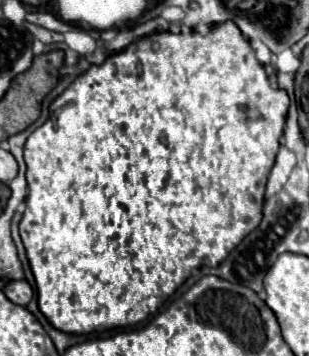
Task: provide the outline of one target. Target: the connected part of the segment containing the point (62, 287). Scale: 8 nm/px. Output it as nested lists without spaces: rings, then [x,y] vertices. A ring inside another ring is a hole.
[[[233,21],[215,25],[207,35],[191,33],[153,33],[131,43],[127,49],[109,55],[101,65],[91,65],[81,73],[51,105],[49,119],[35,129],[25,143],[27,163],[27,209],[19,223],[19,233],[27,249],[29,265],[37,283],[39,309],[51,325],[65,333],[85,335],[113,327],[129,327],[145,321],[159,305],[189,277],[191,267],[217,267],[263,219],[263,195],[269,171],[281,145],[289,97],[283,89],[273,89],[255,51]]]

